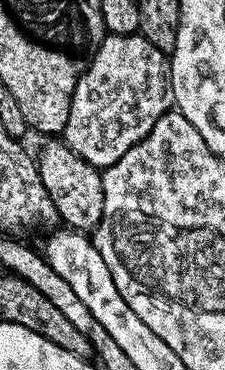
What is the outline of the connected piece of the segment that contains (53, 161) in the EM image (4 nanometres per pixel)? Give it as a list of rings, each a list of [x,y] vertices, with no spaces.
[[[49,140],[37,156],[36,164],[39,169],[39,179],[46,186],[56,209],[57,218],[71,230],[86,233],[95,230],[102,217],[102,206],[105,197],[102,195],[102,173],[99,168],[90,165],[78,157],[68,144],[58,140]]]

